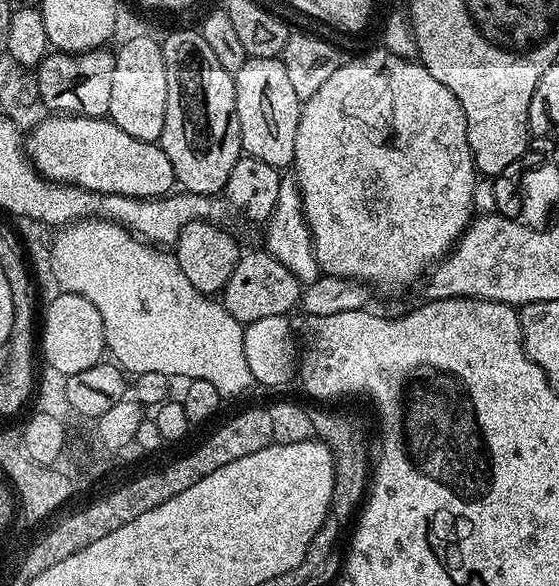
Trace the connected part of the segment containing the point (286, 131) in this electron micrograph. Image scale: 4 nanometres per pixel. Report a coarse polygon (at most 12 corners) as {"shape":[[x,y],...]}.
{"shape":[[278,58],[233,77],[243,153],[289,169],[303,101]]}

